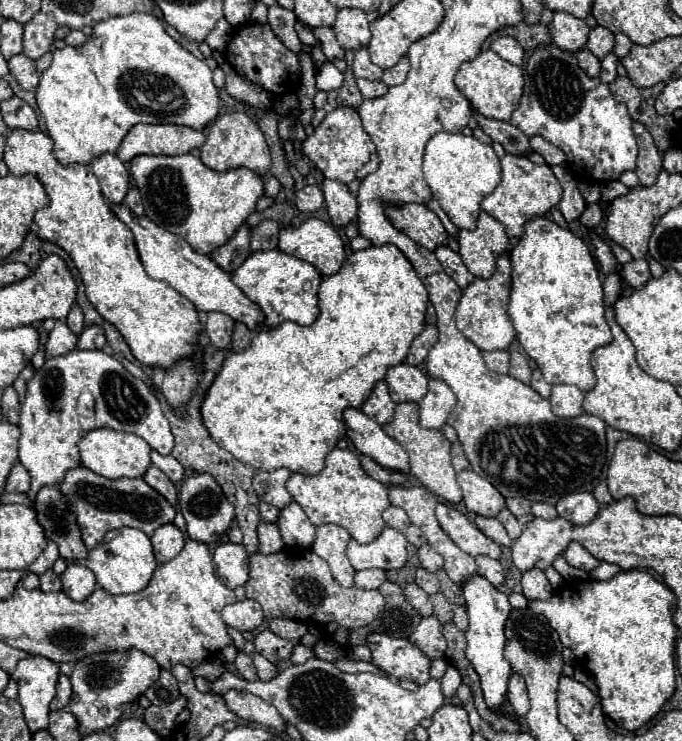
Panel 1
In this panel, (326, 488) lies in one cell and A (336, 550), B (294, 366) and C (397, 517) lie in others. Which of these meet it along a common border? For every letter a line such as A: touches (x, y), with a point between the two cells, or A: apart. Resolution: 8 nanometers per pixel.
A: touches (337, 525)
B: touches (316, 473)
C: touches (382, 515)

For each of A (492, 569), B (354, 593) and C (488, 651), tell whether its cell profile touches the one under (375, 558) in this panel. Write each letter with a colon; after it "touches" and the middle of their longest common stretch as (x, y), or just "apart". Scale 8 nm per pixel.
A: apart
B: apart
C: apart

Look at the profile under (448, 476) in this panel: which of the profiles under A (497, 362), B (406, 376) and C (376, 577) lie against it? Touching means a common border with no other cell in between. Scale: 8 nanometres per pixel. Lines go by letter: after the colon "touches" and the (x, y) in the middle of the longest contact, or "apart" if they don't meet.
A: apart
B: touches (406, 401)
C: apart

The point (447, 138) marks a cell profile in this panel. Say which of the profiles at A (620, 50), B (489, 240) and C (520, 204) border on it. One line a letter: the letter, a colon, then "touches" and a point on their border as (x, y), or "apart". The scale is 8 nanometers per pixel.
A: apart
B: touches (475, 224)
C: touches (495, 186)

